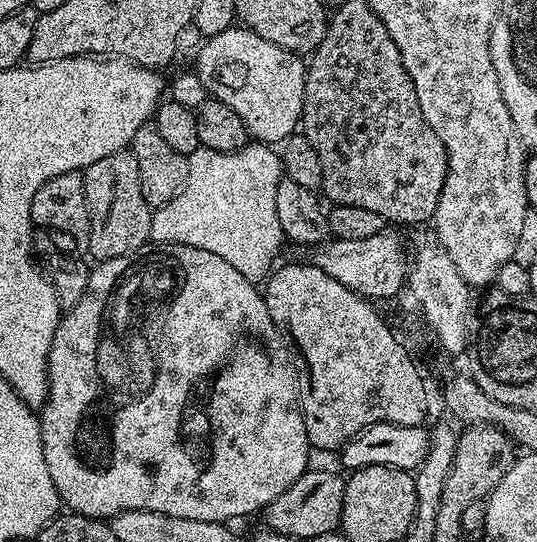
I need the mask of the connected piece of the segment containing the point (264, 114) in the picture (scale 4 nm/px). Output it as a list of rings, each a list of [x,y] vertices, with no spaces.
[[[234,25],[218,35],[210,35],[197,51],[195,70],[199,81],[203,81],[206,92],[212,98],[223,101],[239,113],[245,122],[245,128],[256,142],[266,145],[280,145],[288,135],[298,130],[303,109],[303,93],[305,92],[305,72],[307,63],[302,56],[279,49],[279,45],[271,45],[271,41],[263,41],[253,31],[241,25]]]

